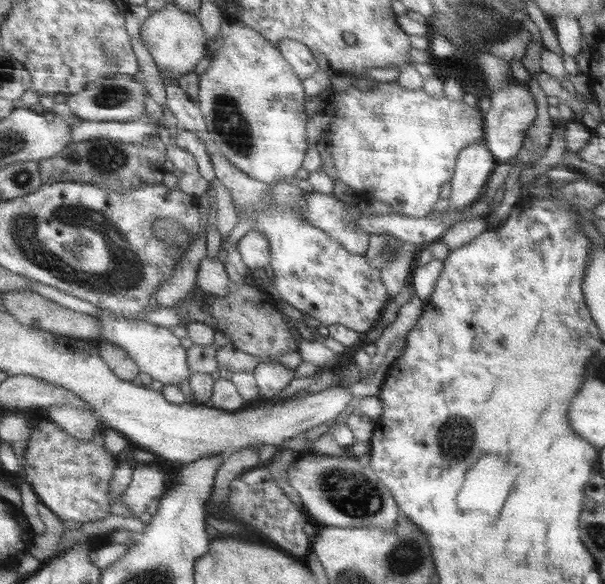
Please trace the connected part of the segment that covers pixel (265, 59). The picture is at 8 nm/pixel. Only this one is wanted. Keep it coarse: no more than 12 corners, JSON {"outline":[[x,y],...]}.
{"outline":[[235,20],[201,76],[209,131],[269,184],[304,168],[306,86]]}

